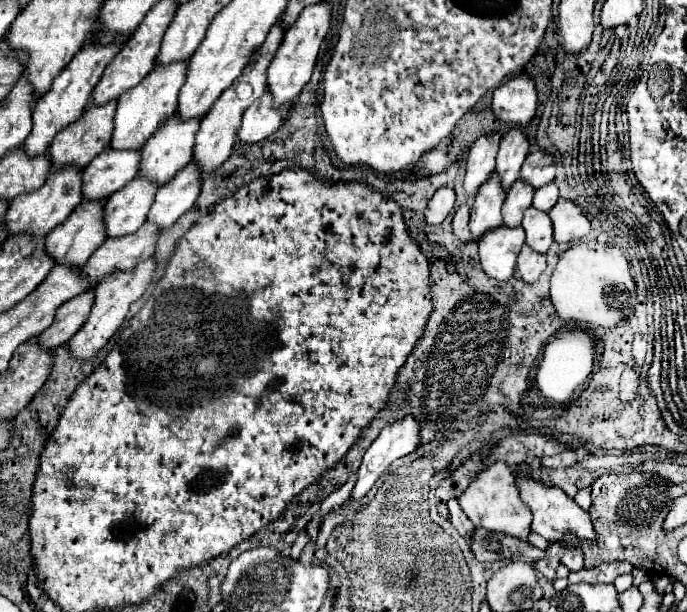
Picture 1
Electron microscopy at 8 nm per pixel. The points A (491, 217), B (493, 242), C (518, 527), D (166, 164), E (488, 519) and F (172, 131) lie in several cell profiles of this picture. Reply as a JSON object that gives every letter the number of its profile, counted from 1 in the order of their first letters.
{"A":1,"B":2,"C":3,"D":4,"E":3,"F":4}

